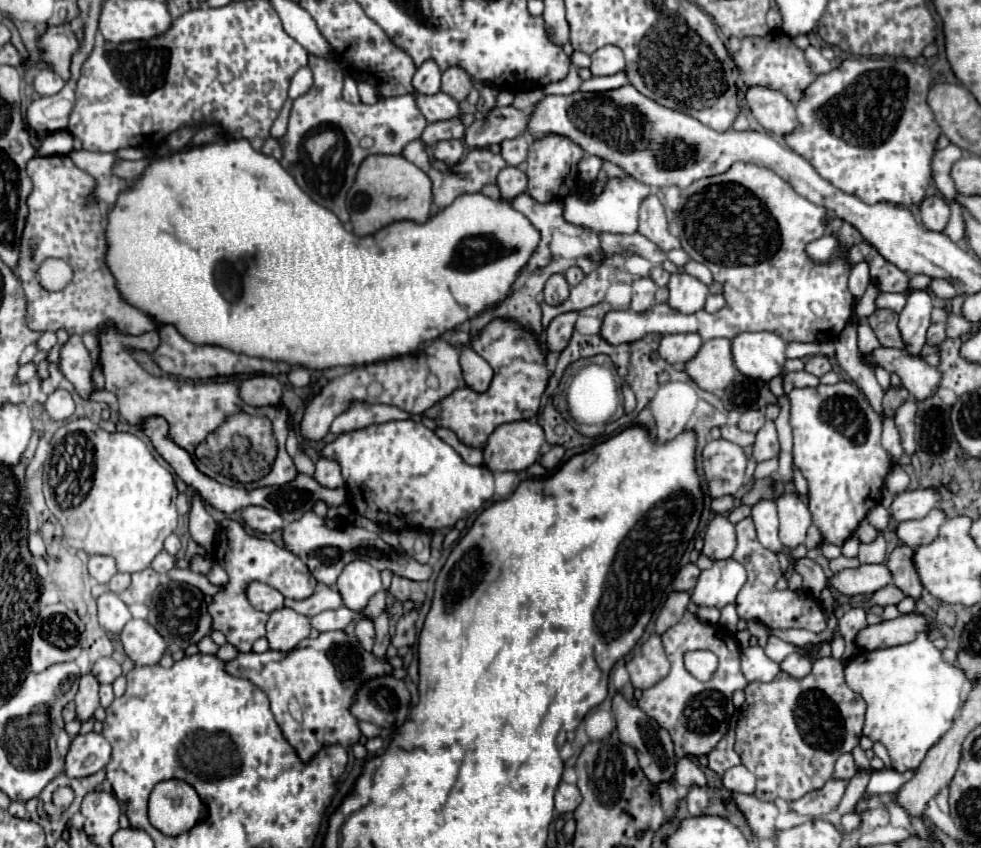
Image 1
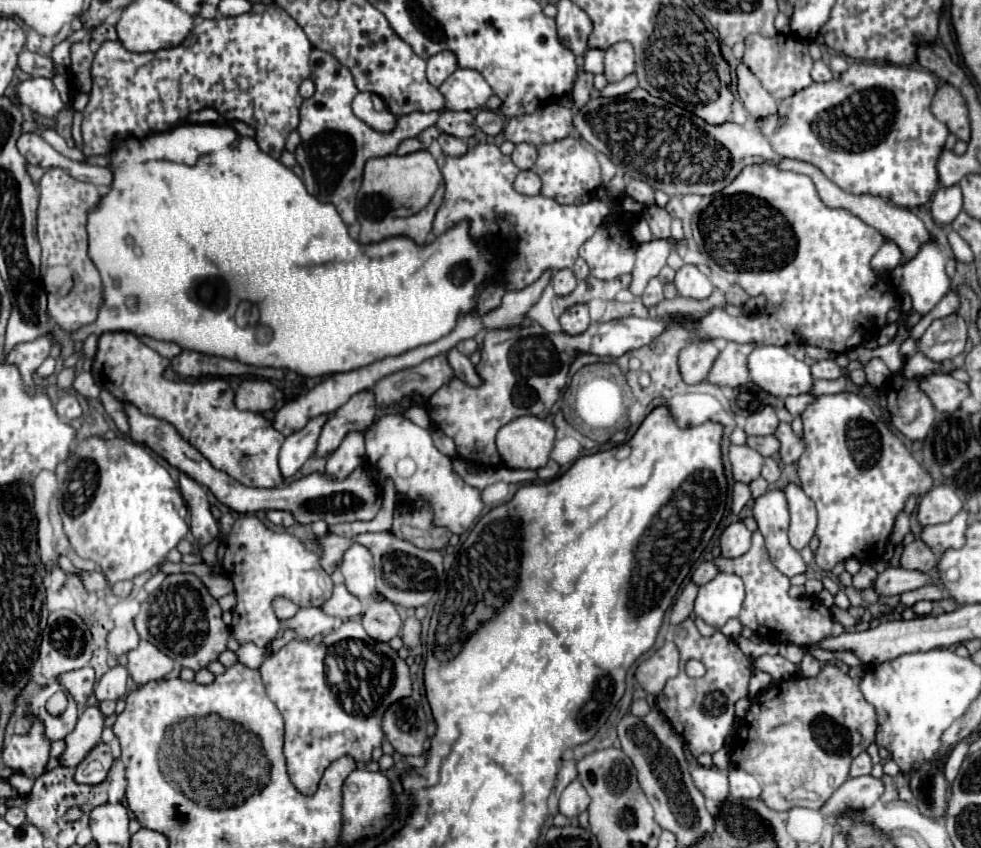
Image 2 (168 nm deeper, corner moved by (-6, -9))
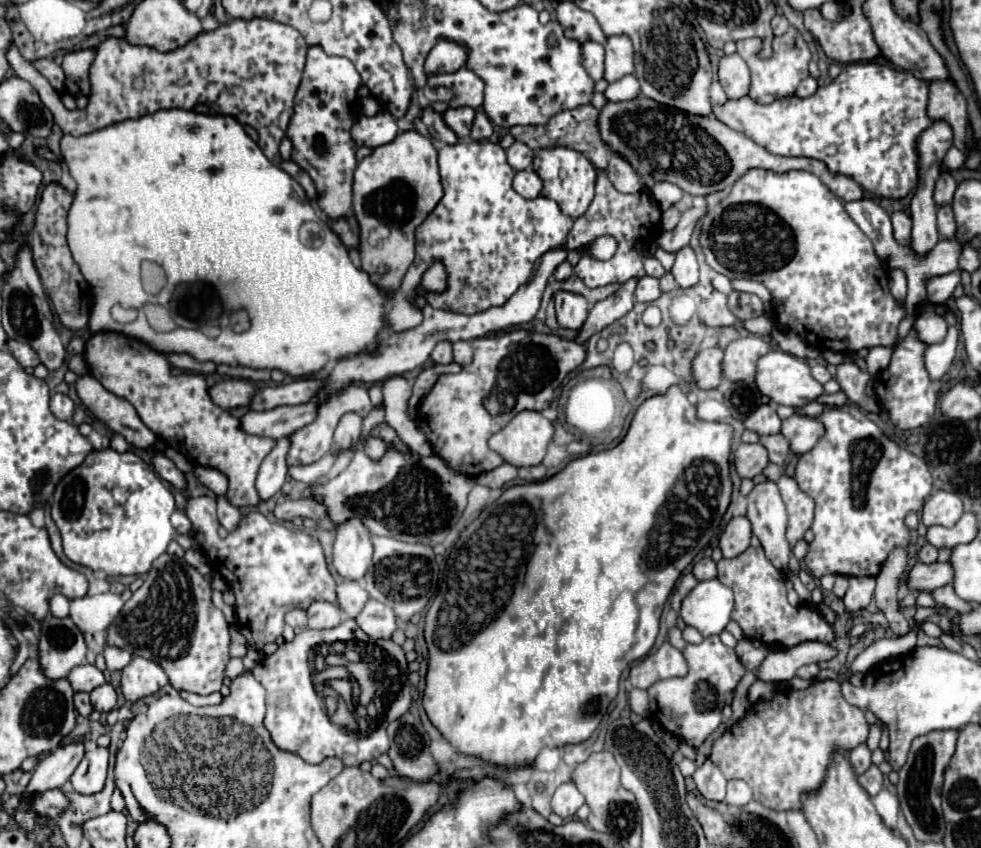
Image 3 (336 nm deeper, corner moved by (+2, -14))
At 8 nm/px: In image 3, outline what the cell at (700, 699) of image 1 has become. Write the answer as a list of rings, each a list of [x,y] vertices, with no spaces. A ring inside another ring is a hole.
[[[675,626],[669,630],[669,642],[685,656],[689,674],[683,678],[669,678],[655,682],[649,694],[649,712],[665,730],[699,748],[721,724],[723,706],[731,704],[735,698],[735,688],[741,682],[745,668],[737,658],[733,648],[727,648],[719,636],[709,636],[701,644],[689,644],[683,640],[681,630]]]

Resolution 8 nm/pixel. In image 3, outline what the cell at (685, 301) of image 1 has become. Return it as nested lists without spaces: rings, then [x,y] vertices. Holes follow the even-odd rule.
[[[689,246],[687,248],[681,248],[675,254],[675,264],[671,268],[671,274],[675,276],[675,282],[681,288],[693,288],[699,282],[697,258],[695,258],[695,252]]]

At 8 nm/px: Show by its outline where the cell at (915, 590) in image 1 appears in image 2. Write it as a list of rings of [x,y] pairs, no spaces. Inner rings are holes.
[[[917,537],[913,543],[903,547],[901,555],[901,567],[905,569],[919,569],[919,571],[929,571],[937,565],[937,555]]]

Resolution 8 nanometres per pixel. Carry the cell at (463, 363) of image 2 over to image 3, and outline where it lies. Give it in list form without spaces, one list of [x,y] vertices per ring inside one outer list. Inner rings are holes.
[[[439,342],[431,354],[431,360],[435,364],[451,364],[453,362],[453,352],[451,352],[451,342]]]

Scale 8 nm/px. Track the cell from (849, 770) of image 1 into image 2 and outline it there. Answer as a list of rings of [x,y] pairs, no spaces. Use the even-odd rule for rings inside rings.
[[[861,753],[861,755],[857,755],[857,757],[853,759],[853,763],[851,763],[851,777],[867,775],[867,773],[871,773],[871,769],[873,769],[873,763],[871,763],[869,753]]]

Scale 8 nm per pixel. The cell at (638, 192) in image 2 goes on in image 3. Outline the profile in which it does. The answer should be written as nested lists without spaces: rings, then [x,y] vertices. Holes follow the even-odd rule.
[[[611,156],[607,166],[607,176],[619,192],[637,194],[643,190],[639,176],[635,176],[635,172],[631,172],[631,166],[625,160],[619,160],[619,156]]]

